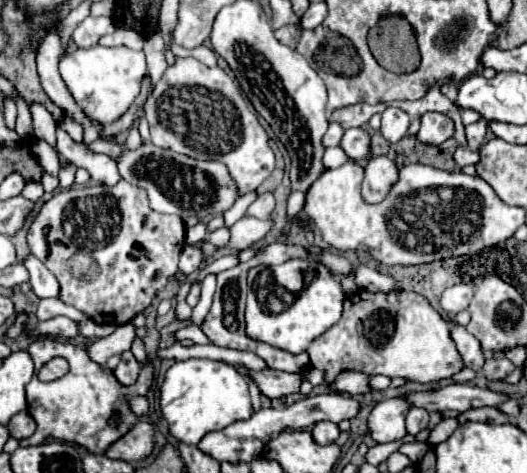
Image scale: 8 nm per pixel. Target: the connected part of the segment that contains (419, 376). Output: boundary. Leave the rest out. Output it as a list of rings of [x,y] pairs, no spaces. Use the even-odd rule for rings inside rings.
[[[356,291],[344,299],[344,313],[342,319],[330,327],[324,335],[312,341],[308,347],[310,363],[316,369],[326,371],[328,383],[334,381],[334,377],[340,371],[360,371],[366,375],[386,375],[386,377],[402,377],[406,381],[416,383],[430,383],[430,381],[442,381],[458,373],[464,363],[456,349],[456,343],[450,335],[450,321],[436,311],[428,299],[424,299],[418,293],[368,293],[368,291]]]

